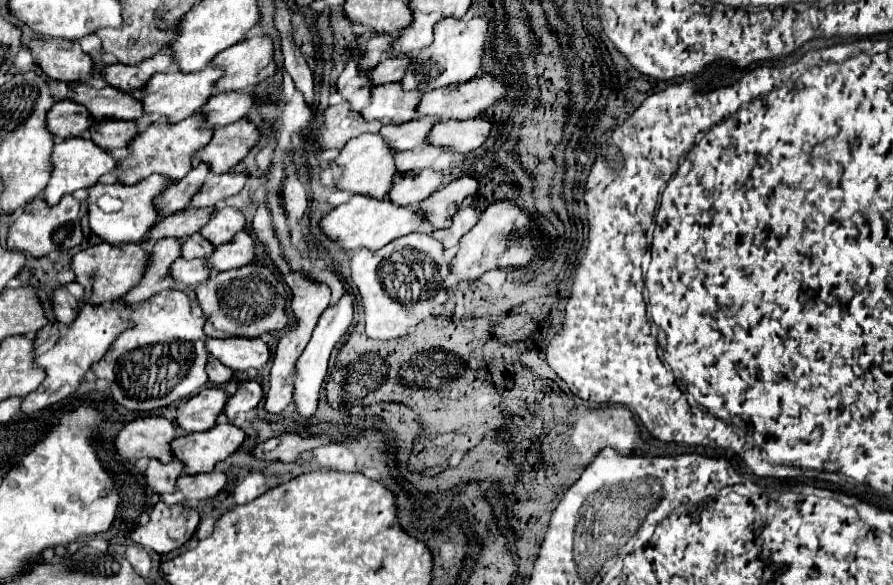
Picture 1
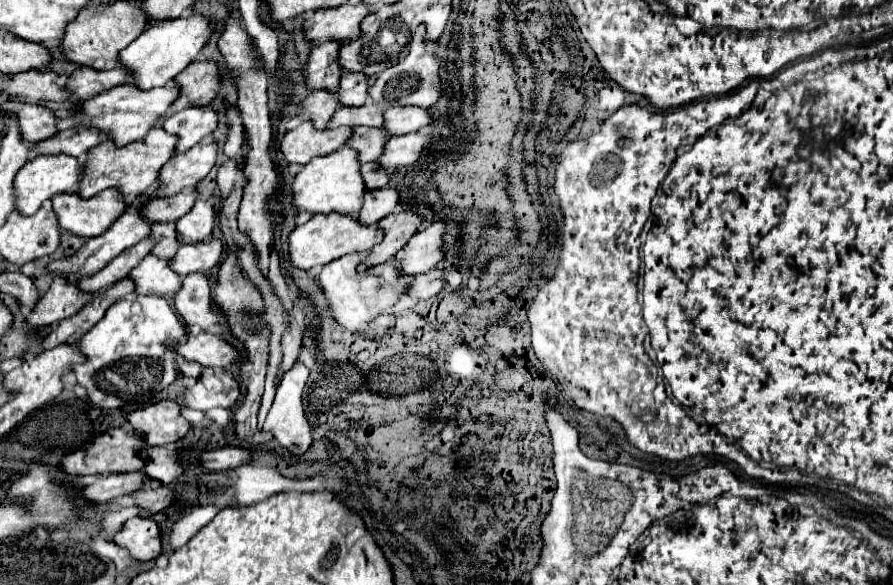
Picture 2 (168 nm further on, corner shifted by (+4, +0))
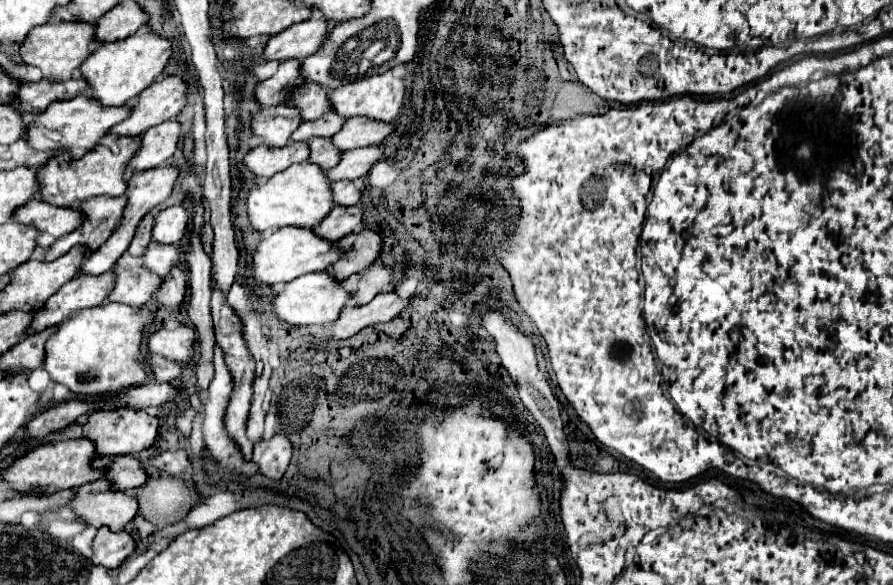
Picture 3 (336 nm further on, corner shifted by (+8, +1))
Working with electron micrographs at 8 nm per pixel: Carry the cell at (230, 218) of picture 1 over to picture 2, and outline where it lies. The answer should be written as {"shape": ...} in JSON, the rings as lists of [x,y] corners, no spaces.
{"shape":[[[196,200],[192,210],[176,220],[176,236],[180,244],[196,244],[196,240],[206,240],[212,236],[212,228],[216,224],[216,210],[208,200]]]}

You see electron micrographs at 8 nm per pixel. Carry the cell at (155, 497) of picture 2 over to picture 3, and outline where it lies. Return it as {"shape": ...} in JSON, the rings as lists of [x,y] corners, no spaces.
{"shape":[[[98,479],[76,489],[78,497],[70,507],[94,527],[110,527],[122,531],[138,513],[138,503],[132,493],[116,491],[108,479]]]}

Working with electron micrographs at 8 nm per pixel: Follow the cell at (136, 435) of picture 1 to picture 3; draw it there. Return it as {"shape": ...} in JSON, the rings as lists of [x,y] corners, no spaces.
{"shape":[[[66,439],[58,443],[48,443],[42,445],[30,453],[26,453],[22,459],[18,459],[14,465],[10,465],[2,477],[12,485],[16,491],[40,491],[40,493],[52,493],[52,491],[62,491],[62,489],[72,489],[80,487],[88,481],[96,481],[104,477],[104,469],[92,467],[92,461],[96,459],[96,445],[86,439]]]}

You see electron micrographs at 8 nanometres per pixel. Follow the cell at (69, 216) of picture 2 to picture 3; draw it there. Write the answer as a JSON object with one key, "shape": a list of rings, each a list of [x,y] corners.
{"shape":[[[32,199],[20,209],[16,209],[16,221],[36,227],[38,231],[46,231],[54,237],[60,237],[62,233],[72,233],[76,227],[80,227],[84,213],[78,209],[68,207],[52,207],[50,203],[44,203],[40,199]]]}

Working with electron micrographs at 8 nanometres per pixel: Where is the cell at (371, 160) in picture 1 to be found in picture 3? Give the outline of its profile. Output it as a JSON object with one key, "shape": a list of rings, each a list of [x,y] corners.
{"shape":[[[296,163],[288,167],[282,173],[272,175],[268,181],[256,185],[246,199],[248,207],[248,219],[254,229],[266,233],[272,229],[280,229],[284,225],[300,225],[300,227],[316,227],[328,211],[336,203],[332,203],[332,187],[330,179],[322,167],[316,167],[314,163]]]}

